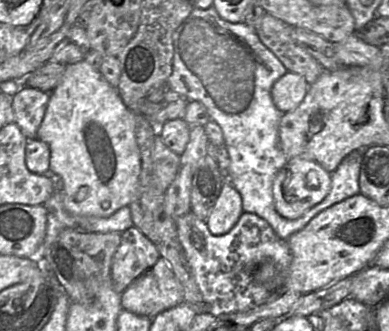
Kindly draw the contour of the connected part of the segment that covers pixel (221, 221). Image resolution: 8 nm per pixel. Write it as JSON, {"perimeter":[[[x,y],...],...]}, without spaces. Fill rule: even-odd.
{"perimeter":[[[225,181],[206,221],[207,227],[215,236],[226,234],[235,226],[243,212],[240,193],[229,181]]]}

